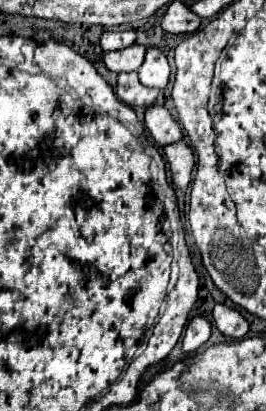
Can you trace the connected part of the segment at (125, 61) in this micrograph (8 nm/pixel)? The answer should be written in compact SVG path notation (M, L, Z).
M131 45L123 51L111 51L103 53L103 63L109 71L121 73L121 71L137 71L143 63L145 47L143 45Z

